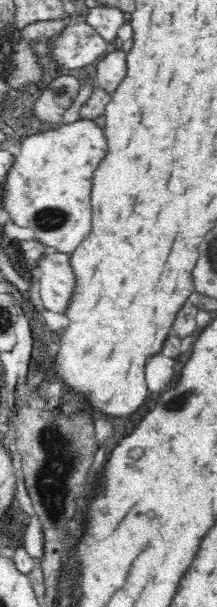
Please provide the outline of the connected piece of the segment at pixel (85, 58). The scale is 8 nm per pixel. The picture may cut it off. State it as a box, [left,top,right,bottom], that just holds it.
[50,21,108,69]

